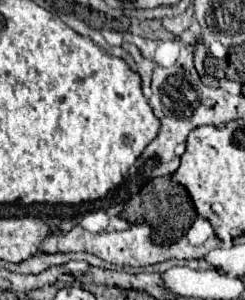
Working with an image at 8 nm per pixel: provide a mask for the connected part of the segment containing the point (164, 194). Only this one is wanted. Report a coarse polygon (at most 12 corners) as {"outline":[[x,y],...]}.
{"outline":[[172,175],[152,179],[128,201],[130,223],[152,225],[160,245],[196,219],[188,191]]}

